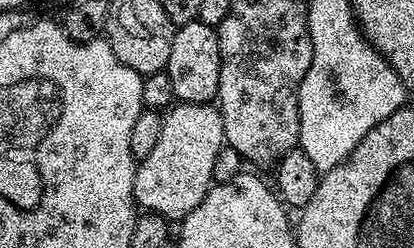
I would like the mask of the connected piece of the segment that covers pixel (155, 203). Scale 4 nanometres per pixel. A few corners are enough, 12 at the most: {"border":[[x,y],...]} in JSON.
{"border":[[176,102],[134,198],[179,222],[214,183],[219,107]]}

